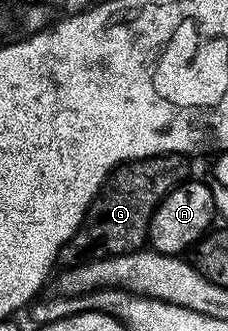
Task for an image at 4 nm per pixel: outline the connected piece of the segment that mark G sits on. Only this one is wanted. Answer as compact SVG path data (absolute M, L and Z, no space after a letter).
M160 153L157 157L139 157L136 161L125 161L115 170L100 196L92 202L84 224L60 248L59 264L69 267L85 259L145 248L154 211L162 203L162 199L170 195L170 191L189 180L188 161L189 158L183 153Z

